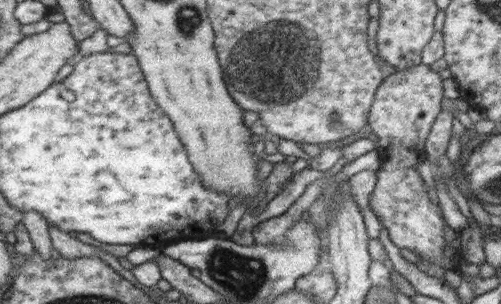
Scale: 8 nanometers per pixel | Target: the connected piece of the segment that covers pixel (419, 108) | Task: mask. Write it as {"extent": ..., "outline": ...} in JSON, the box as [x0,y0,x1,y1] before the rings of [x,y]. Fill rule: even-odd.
{"extent":[368,63,446,264],"outline":[[[419,63],[409,69],[397,71],[387,75],[381,85],[377,87],[371,110],[369,111],[368,125],[379,137],[376,150],[382,158],[380,167],[377,170],[377,183],[371,193],[369,201],[370,208],[378,218],[379,222],[387,228],[389,238],[399,249],[416,251],[425,263],[443,264],[443,256],[446,251],[445,244],[445,219],[442,210],[429,198],[427,185],[421,174],[417,171],[419,162],[425,160],[425,139],[427,138],[431,125],[435,118],[442,111],[441,102],[443,99],[443,79],[441,75],[432,70],[431,67]]]}

